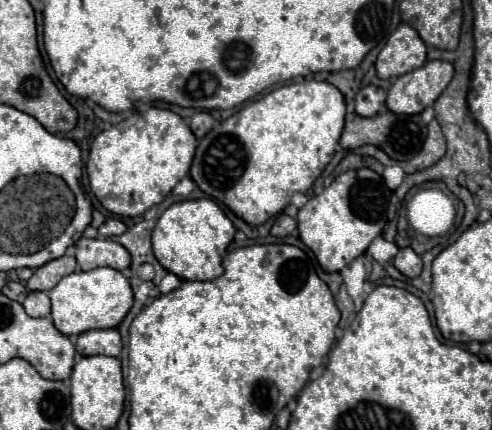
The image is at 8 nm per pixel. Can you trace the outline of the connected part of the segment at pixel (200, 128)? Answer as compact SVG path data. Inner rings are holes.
M197 111L197 113L191 117L191 123L189 123L189 125L191 125L195 137L201 139L201 137L213 127L213 123L215 123L215 119L213 119L209 113L205 113L205 111Z

